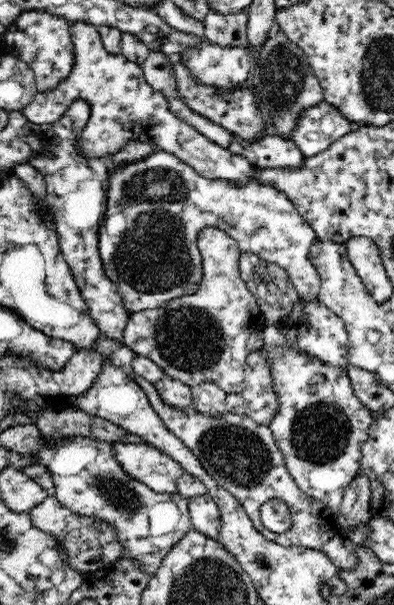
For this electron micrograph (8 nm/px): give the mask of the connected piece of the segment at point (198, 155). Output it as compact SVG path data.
M76 21L71 23L70 31L75 53L72 71L54 89L34 95L34 99L22 111L30 123L56 123L74 101L82 99L90 106L89 122L81 131L78 144L79 153L84 157L110 157L120 153L130 140L138 140L175 155L202 177L227 180L234 186L246 186L253 179L256 168L251 162L210 141L194 126L170 111L164 94L146 81L142 66L128 61L121 53L108 53L95 25Z

